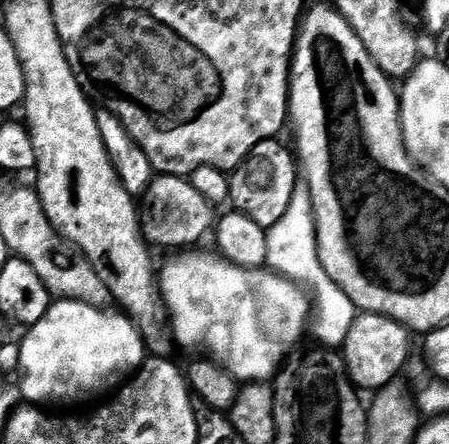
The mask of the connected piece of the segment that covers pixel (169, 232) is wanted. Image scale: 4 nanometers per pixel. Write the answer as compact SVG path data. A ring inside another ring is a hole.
M157 174L149 185L148 190L144 192L142 202L138 207L140 229L145 240L147 240L153 248L180 247L176 249L188 249L193 245L199 244L196 242L198 242L207 231L209 234L209 232L213 230L214 215L212 219L212 211L214 211L213 204L208 203L206 197L202 197L202 193L198 193L198 189L194 189L194 185L187 178L179 175Z

